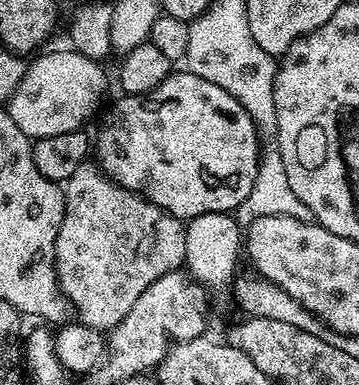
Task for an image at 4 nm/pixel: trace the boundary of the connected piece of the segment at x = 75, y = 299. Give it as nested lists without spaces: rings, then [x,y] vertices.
[[[83,165],[80,169],[76,169],[76,173],[71,179],[67,179],[64,184],[66,192],[66,212],[64,213],[64,221],[60,225],[60,233],[58,241],[54,246],[54,257],[58,269],[58,284],[62,287],[62,294],[66,296],[69,306],[79,311],[81,322],[87,327],[94,327],[100,332],[109,332],[120,321],[124,321],[124,317],[132,309],[132,305],[136,305],[136,301],[140,301],[140,297],[148,288],[155,283],[160,277],[177,272],[186,261],[186,232],[183,224],[174,216],[169,215],[166,211],[161,211],[154,203],[149,203],[147,199],[137,195],[135,191],[124,189],[115,183],[114,180],[103,175],[101,170],[94,165]]]

